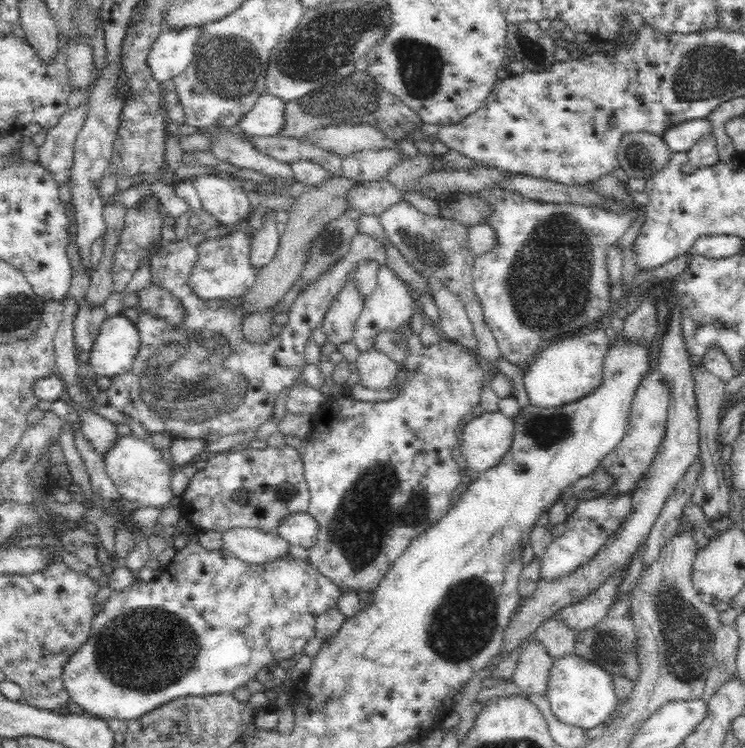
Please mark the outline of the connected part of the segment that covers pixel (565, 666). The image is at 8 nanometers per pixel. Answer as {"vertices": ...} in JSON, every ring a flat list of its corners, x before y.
{"vertices":[[574,653,553,662,546,696,556,718,562,723,586,731,607,724,611,714,619,707,618,697,614,691,614,680,610,673,597,663,585,660]]}

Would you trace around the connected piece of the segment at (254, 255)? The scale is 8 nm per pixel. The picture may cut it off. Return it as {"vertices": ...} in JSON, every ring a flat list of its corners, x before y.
{"vertices":[[267,209,267,211,264,212,263,218,262,228,255,237,251,238,249,254,253,266,260,269,274,258,279,246,277,211]]}

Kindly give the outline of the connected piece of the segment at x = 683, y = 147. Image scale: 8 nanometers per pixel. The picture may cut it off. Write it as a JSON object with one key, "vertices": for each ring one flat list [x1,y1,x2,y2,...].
{"vertices":[[694,119,666,128,660,137,668,145,671,154,674,154,687,152,692,144,696,144,708,132,712,132,710,121]]}

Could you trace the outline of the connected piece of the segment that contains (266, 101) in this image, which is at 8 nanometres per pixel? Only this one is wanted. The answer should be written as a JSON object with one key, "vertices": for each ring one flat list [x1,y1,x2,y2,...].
{"vertices":[[264,92,258,96,254,106,242,114,235,126,248,137,274,136,282,126,285,103]]}

